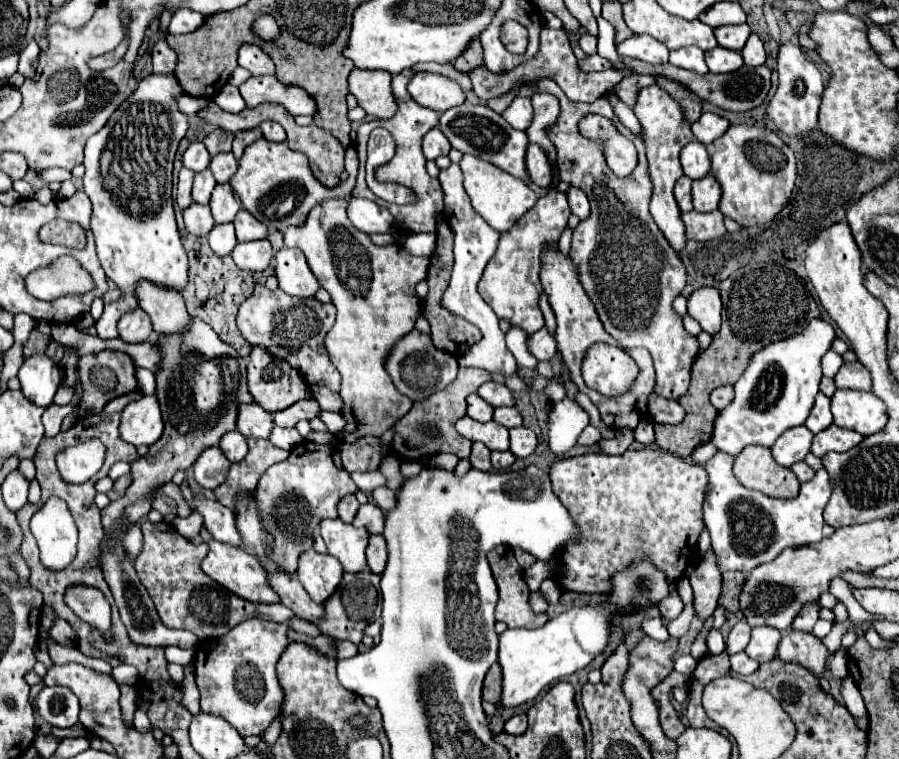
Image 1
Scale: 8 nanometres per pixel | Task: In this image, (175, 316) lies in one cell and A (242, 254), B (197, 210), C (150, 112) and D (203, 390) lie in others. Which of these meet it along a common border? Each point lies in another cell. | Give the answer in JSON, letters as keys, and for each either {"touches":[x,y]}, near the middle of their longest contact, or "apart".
{"A":"apart","B":"apart","C":{"touches":[155,285]},"D":{"touches":[168,336]}}

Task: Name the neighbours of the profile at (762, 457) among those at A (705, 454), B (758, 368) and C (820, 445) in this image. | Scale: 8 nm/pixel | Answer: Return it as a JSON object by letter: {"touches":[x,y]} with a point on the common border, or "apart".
{"A":"apart","B":{"touches":[750,445]},"C":"apart"}

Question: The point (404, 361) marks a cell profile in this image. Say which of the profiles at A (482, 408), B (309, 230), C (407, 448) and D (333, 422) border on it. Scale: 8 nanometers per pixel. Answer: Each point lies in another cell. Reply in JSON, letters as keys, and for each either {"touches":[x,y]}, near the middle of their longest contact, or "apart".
{"A":"apart","B":{"touches":[389,374]},"C":{"touches":[440,390]},"D":"apart"}

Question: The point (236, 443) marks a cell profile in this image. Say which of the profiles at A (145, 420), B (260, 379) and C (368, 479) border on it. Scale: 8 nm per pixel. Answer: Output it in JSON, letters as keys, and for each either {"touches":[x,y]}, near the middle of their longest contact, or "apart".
{"A":"apart","B":"apart","C":"apart"}

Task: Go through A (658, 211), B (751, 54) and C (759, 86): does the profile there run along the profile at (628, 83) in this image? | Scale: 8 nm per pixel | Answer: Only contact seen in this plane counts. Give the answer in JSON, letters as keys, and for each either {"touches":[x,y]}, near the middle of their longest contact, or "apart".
{"A":{"touches":[639,92]},"B":"apart","C":{"touches":[644,74]}}

